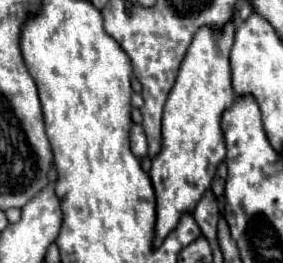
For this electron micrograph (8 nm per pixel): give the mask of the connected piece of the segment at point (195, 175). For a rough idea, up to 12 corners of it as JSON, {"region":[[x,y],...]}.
{"region":[[235,21],[181,63],[149,177],[155,247],[225,157]]}

